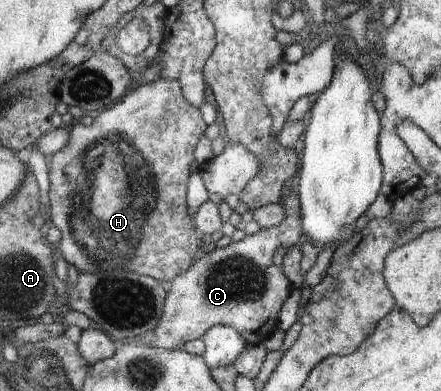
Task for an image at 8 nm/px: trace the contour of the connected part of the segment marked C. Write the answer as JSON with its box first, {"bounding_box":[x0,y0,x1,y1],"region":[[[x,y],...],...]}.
{"bounding_box":[143,187,302,351],"region":[[[294,187],[290,189],[291,192],[286,188],[283,190],[282,206],[286,208],[286,218],[279,227],[261,229],[240,242],[215,249],[171,281],[161,319],[153,332],[144,338],[143,344],[171,351],[201,339],[216,325],[235,330],[250,346],[258,346],[269,338],[278,326],[281,308],[293,290],[282,268],[273,263],[273,256],[279,246],[287,249],[302,238],[299,200]]]}

